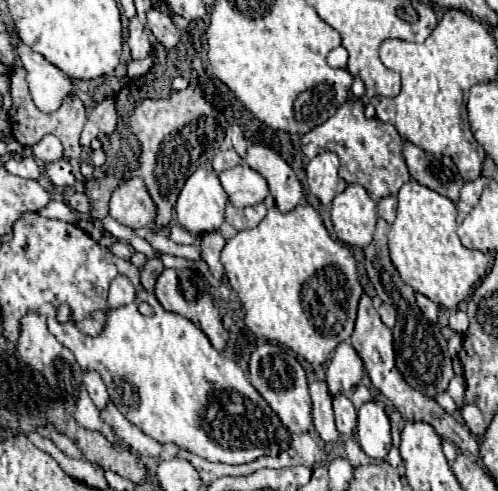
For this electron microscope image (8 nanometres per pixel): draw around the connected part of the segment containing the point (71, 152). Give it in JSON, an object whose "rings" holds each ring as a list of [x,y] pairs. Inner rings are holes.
{"rings":[[[15,65],[13,71],[11,71],[11,97],[12,105],[11,109],[9,109],[9,121],[11,121],[13,137],[19,143],[39,143],[43,135],[53,133],[55,137],[61,139],[63,149],[65,149],[65,157],[67,159],[79,159],[79,155],[81,155],[79,135],[81,135],[83,125],[87,121],[87,113],[85,113],[85,107],[83,107],[79,97],[67,99],[55,113],[41,113],[35,107],[35,103],[33,103],[33,99],[29,95],[29,87],[27,87],[27,79],[25,79],[25,69],[21,65]]]}

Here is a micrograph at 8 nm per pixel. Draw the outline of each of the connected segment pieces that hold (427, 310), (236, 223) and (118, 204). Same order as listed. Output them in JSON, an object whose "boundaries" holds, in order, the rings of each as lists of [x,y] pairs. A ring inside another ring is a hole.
{"boundaries":[[[[417,293],[417,305],[419,305],[419,309],[421,309],[421,313],[431,321],[431,323],[437,323],[437,315],[439,315],[439,307],[433,303],[433,301],[429,301],[425,295],[421,295],[421,293]]],[[[229,203],[225,211],[225,221],[237,231],[245,231],[255,227],[265,217],[265,213],[267,213],[265,203],[257,203],[251,207],[235,207],[233,203]]],[[[133,177],[129,181],[123,181],[113,191],[109,203],[109,215],[115,221],[127,225],[129,229],[141,229],[153,225],[155,207],[141,179]]]]}

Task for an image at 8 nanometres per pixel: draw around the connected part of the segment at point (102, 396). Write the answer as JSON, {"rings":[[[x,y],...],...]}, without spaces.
{"rings":[[[85,369],[85,371],[83,371],[83,383],[85,383],[85,387],[87,387],[89,397],[93,399],[93,403],[95,403],[99,409],[109,403],[109,395],[107,395],[105,383],[103,383],[103,379],[101,379],[101,375],[99,375],[97,371]]]}

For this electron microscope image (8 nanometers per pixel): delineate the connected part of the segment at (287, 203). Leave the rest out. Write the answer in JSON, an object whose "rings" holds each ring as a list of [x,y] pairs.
{"rings":[[[251,143],[243,161],[267,179],[271,197],[275,199],[275,205],[281,207],[281,211],[291,211],[297,203],[301,203],[301,183],[279,153],[261,143]]]}

